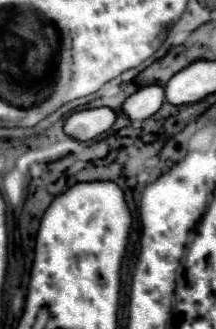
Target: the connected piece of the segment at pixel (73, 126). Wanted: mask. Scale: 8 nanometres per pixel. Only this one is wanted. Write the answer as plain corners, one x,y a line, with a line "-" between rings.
99,107
99,109
83,109
75,111
67,117
63,131
65,135
77,139
77,141
91,141
97,135
105,133
117,119
117,113
111,111
109,107

